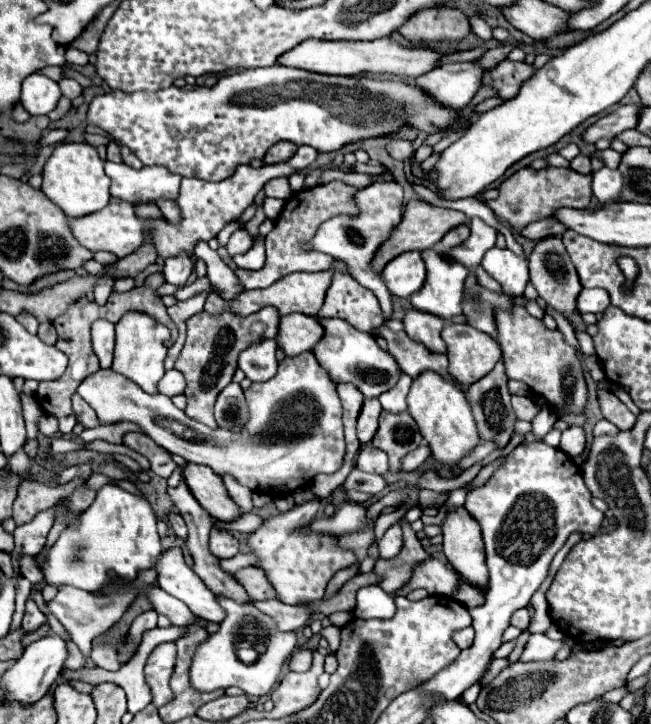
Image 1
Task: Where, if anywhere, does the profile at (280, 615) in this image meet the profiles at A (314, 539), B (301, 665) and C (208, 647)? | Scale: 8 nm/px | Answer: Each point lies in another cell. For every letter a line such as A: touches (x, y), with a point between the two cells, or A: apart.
A: touches (287, 603)
B: apart
C: touches (273, 619)

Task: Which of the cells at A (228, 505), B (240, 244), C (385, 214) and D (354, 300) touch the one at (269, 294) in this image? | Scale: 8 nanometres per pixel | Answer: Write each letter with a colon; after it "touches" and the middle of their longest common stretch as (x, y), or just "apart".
A: apart
B: apart
C: touches (343, 262)
D: touches (328, 288)

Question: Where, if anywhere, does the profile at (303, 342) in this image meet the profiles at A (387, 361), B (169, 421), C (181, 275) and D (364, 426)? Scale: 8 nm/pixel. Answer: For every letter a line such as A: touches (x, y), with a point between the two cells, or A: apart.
A: touches (321, 336)
B: touches (298, 353)
C: apart
D: apart

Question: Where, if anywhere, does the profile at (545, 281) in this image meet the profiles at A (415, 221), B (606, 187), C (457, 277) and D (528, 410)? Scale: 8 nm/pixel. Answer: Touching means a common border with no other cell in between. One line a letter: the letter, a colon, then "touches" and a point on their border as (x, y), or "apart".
A: apart
B: apart
C: apart
D: apart

